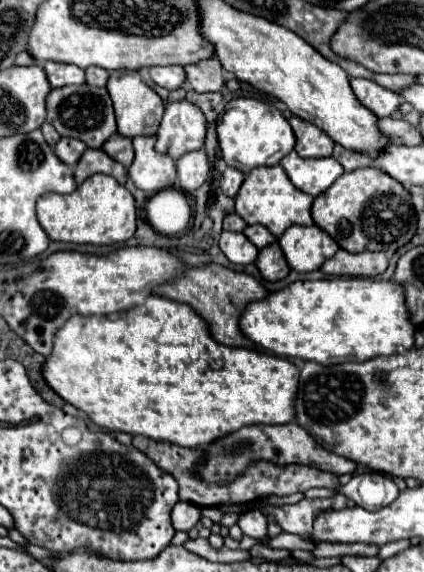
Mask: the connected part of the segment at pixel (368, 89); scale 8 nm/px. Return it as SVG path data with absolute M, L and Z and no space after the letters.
M351 79L351 87L357 99L377 117L389 117L401 103L401 97L397 93L377 85L371 79Z

